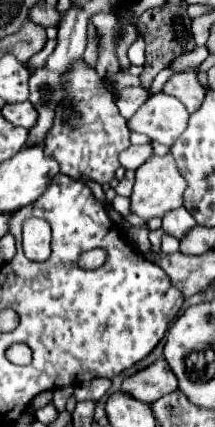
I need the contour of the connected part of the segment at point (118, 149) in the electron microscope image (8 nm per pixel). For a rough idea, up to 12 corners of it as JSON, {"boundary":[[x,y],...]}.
{"boundary":[[96,71],[66,83],[44,151],[72,179],[112,181],[130,145]]}

